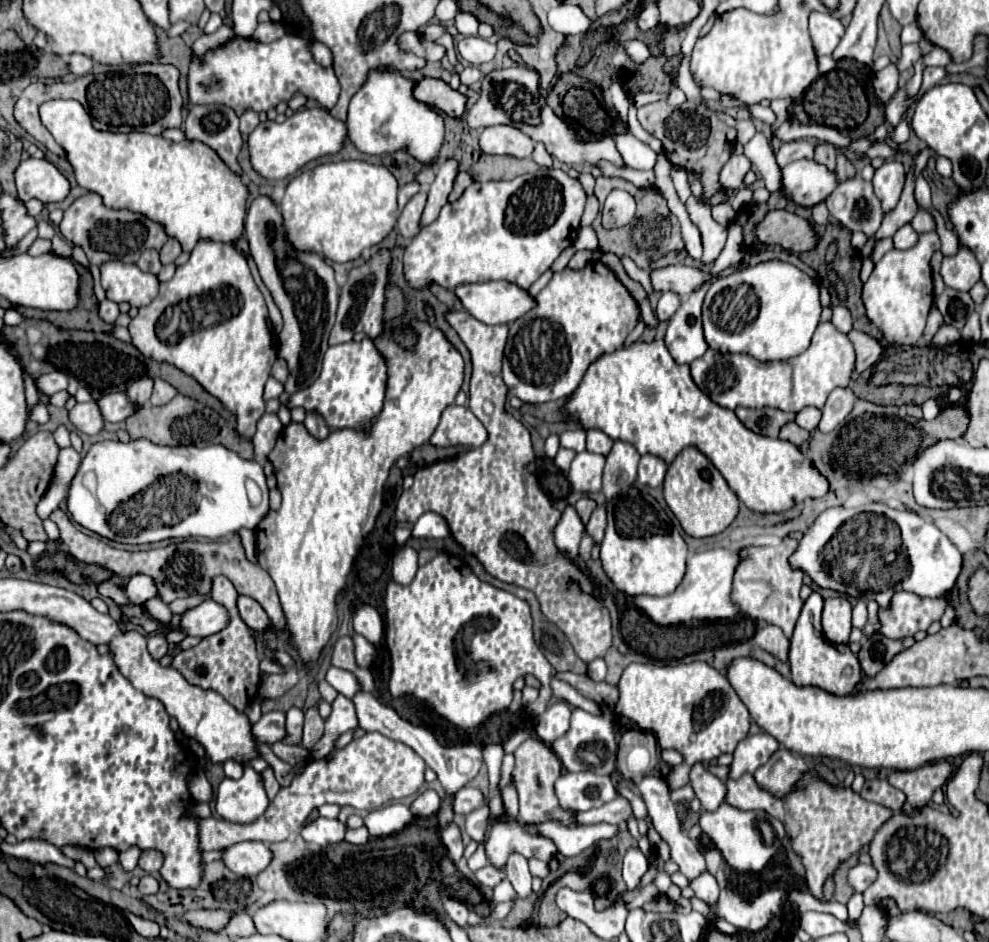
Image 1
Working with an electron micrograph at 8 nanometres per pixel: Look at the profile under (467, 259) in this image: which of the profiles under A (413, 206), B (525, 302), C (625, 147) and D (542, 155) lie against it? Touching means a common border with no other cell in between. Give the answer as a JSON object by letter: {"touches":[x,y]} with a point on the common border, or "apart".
{"A":{"touches":[415,236]},"B":{"touches":[494,280]},"C":"apart","D":{"touches":[547,167]}}

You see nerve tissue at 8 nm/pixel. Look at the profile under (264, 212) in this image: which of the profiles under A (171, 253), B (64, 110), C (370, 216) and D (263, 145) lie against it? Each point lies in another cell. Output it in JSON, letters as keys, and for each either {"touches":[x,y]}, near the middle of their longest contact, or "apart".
{"A":"apart","B":{"touches":[245,218]},"C":{"touches":[290,241]},"D":"apart"}

